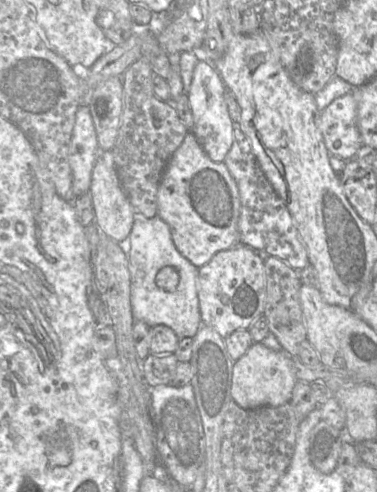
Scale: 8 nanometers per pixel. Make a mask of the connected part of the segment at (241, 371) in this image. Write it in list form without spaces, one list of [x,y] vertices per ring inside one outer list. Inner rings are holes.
[[[253,342],[247,352],[234,362],[231,396],[243,409],[277,407],[290,401],[296,381],[293,357],[284,350],[275,351],[262,343]]]

